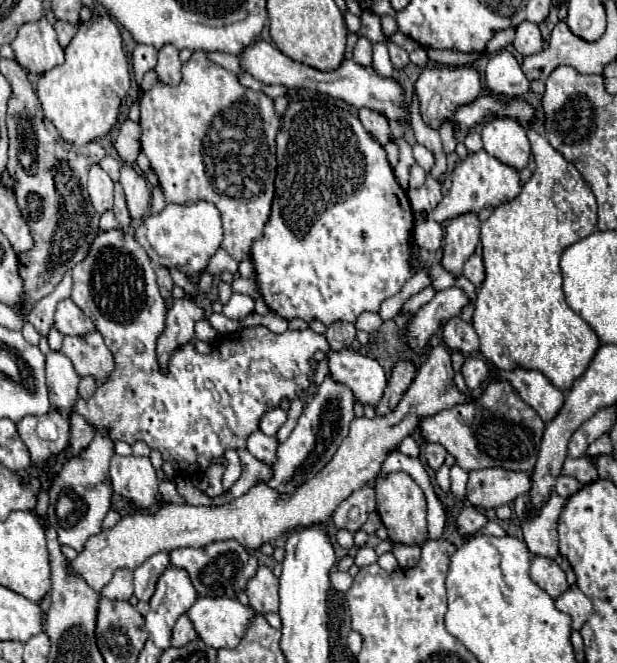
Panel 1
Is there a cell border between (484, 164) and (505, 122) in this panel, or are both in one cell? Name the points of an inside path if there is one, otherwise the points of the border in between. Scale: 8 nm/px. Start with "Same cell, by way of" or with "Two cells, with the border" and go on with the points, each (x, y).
Two cells, with the border (483, 148), (486, 153), (493, 155), (504, 165), (509, 165), (519, 172)

